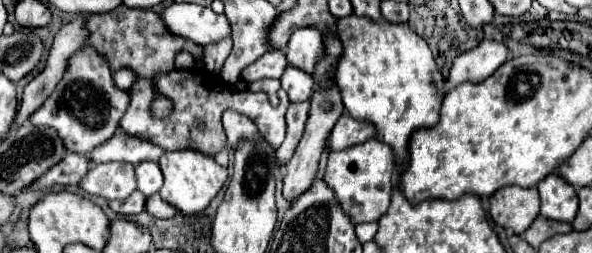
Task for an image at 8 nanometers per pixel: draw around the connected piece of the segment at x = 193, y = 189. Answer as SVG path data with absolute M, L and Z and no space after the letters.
M169 151L159 159L161 171L165 175L165 183L159 191L163 201L173 205L181 213L201 213L207 209L211 199L221 191L227 181L227 169L219 167L213 157L197 153L197 151Z

